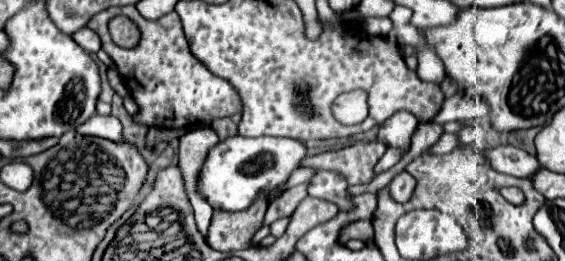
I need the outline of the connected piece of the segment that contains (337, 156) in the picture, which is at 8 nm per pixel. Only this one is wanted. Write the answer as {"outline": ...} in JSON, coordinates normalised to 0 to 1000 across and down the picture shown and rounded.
{"outline":[[[630,544],[605,575],[570,582],[559,598],[542,598],[531,621],[531,644],[556,651],[591,651],[602,659],[616,705],[651,705],[662,690],[662,636],[683,582],[683,552],[673,544]]]}

